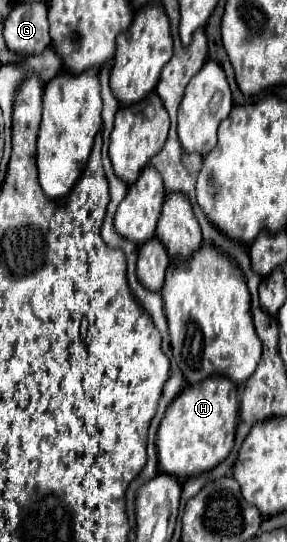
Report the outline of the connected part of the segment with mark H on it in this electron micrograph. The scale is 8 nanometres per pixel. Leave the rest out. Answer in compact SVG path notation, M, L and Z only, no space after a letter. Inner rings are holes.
M207 377L197 385L189 385L169 405L159 431L157 431L157 453L159 467L177 479L195 477L217 467L233 449L233 437L237 427L237 385L227 377Z

